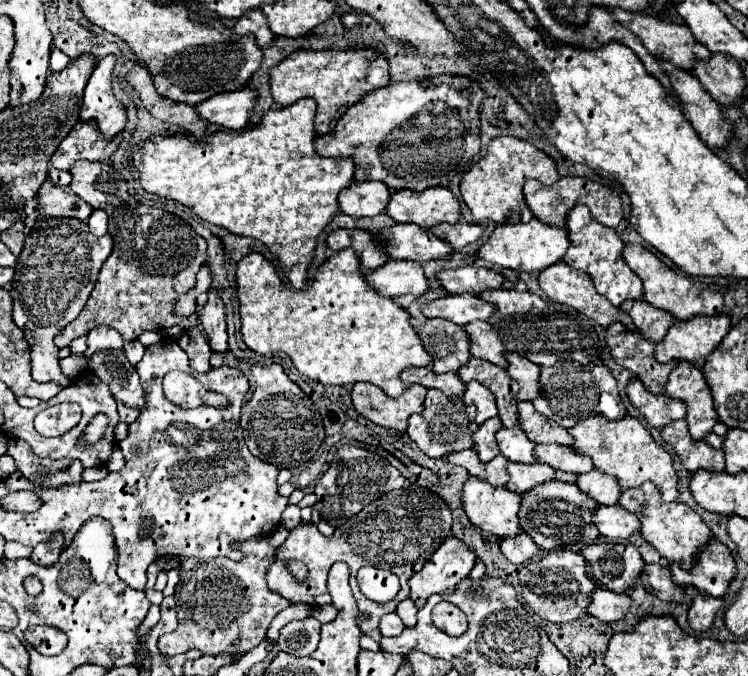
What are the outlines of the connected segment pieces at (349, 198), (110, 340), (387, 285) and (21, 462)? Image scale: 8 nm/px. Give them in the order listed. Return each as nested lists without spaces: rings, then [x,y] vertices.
[[[354,182],[350,188],[342,190],[338,196],[340,212],[348,216],[376,216],[386,210],[390,198],[388,186],[384,182]]]
[[[96,326],[96,330],[88,332],[88,350],[84,352],[86,358],[90,358],[96,350],[122,350],[124,338],[118,334],[118,330],[112,330],[110,326]]]
[[[392,262],[366,272],[368,284],[382,296],[398,298],[404,294],[424,296],[430,290],[424,268],[418,262]]]
[[[10,440],[8,454],[16,460],[18,472],[24,474],[24,478],[28,478],[34,486],[48,490],[64,484],[82,482],[84,466],[78,460],[40,458],[22,440]]]

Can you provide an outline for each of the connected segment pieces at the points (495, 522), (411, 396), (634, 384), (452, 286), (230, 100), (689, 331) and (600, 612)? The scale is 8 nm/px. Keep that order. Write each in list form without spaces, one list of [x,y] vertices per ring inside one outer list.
[[[472,476],[462,490],[462,504],[470,522],[500,538],[512,538],[522,532],[518,524],[520,502],[520,494],[508,488],[488,486],[488,482]]]
[[[358,382],[354,384],[350,396],[356,412],[378,426],[392,428],[398,432],[406,432],[408,418],[424,408],[428,388],[420,384],[412,384],[400,398],[386,398],[384,390],[374,384]]]
[[[638,378],[630,380],[626,394],[630,402],[646,416],[650,426],[662,428],[672,420],[680,420],[686,414],[686,406],[668,394],[652,394]]]
[[[474,266],[442,270],[438,274],[438,278],[440,278],[440,284],[446,288],[446,292],[450,292],[450,294],[470,292],[474,296],[482,294],[484,290],[502,288],[506,282],[506,278],[500,272],[486,270],[486,268],[474,268]]]
[[[244,88],[228,94],[216,94],[208,98],[208,102],[202,102],[196,106],[198,114],[218,126],[230,128],[230,130],[242,130],[250,124],[250,116],[254,112],[258,94],[254,88]]]
[[[728,314],[696,316],[688,322],[676,322],[666,338],[656,344],[656,360],[672,362],[686,360],[702,370],[706,356],[718,348],[722,338],[728,334],[732,320]]]
[[[604,588],[594,590],[590,598],[592,604],[588,606],[588,612],[602,622],[624,620],[632,606],[632,598],[628,594],[612,594],[612,590],[604,590]]]

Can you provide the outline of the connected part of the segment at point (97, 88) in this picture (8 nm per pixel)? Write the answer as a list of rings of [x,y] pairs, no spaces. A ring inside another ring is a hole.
[[[106,56],[98,62],[86,84],[84,102],[80,108],[80,120],[94,118],[106,138],[112,138],[126,124],[126,108],[112,92],[112,70],[116,62],[116,56]]]

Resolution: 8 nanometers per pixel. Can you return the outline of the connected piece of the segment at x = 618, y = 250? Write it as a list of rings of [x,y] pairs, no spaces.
[[[578,204],[574,210],[568,212],[566,230],[568,230],[568,238],[570,238],[570,248],[562,260],[572,268],[578,268],[578,270],[590,274],[598,294],[606,296],[614,306],[620,306],[624,300],[642,298],[644,286],[642,286],[640,278],[636,276],[636,272],[624,262],[622,250],[626,244],[620,240],[620,236],[616,234],[614,228],[608,228],[608,226],[596,222],[590,216],[588,208],[584,204]]]

